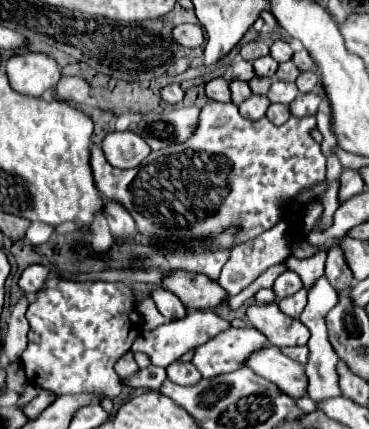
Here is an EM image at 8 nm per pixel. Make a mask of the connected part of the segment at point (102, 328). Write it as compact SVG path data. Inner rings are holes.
M61 280L55 288L43 288L37 292L37 300L27 308L29 320L29 346L23 352L21 364L27 380L33 386L63 394L97 394L105 398L117 398L121 394L121 378L113 370L115 362L131 348L133 340L141 332L141 318L135 308L133 290L123 282L67 282Z

